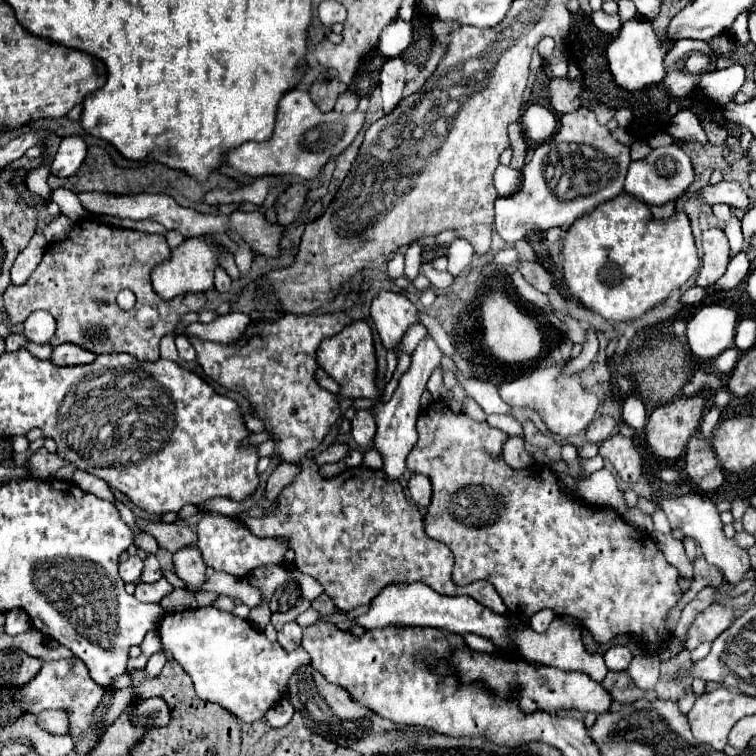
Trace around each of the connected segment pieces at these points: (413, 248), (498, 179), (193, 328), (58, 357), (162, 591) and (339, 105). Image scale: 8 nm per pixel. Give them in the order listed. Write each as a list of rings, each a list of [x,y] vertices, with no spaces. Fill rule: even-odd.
[[[418,238],[418,240],[414,240],[414,242],[404,250],[404,254],[406,254],[406,270],[404,270],[404,274],[410,278],[410,282],[412,282],[412,280],[418,276],[418,272],[420,272],[420,264],[422,264],[422,258],[420,258],[422,242],[424,242],[424,238]]]
[[[500,164],[494,172],[494,188],[500,196],[508,196],[516,192],[520,188],[520,180],[522,180],[520,170],[512,170],[510,166],[504,164]]]
[[[230,312],[224,316],[218,316],[216,322],[210,324],[188,324],[184,334],[186,336],[196,336],[202,340],[210,340],[210,342],[218,342],[218,344],[232,344],[236,342],[244,330],[250,324],[250,316],[242,314],[242,312]]]
[[[66,342],[66,344],[60,344],[54,348],[54,354],[52,354],[52,362],[58,364],[58,366],[76,366],[76,364],[90,364],[92,360],[96,358],[94,352],[86,352],[84,348],[72,344],[72,342]]]
[[[160,578],[160,580],[154,582],[154,584],[138,582],[134,596],[136,596],[140,602],[156,602],[156,604],[158,604],[170,590],[172,590],[172,586],[170,586],[164,578]]]
[[[348,88],[346,92],[342,92],[338,96],[336,106],[334,106],[334,112],[338,112],[338,114],[350,114],[350,112],[356,110],[356,106],[358,106],[358,96]]]

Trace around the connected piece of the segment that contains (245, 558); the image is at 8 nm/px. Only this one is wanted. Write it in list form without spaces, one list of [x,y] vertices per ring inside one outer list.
[[[204,512],[202,520],[196,526],[196,534],[198,534],[198,548],[202,552],[206,566],[212,566],[214,570],[224,570],[238,578],[248,576],[250,570],[258,566],[284,564],[284,554],[290,548],[286,540],[254,536],[244,522],[240,522],[238,518],[218,514],[218,512]]]

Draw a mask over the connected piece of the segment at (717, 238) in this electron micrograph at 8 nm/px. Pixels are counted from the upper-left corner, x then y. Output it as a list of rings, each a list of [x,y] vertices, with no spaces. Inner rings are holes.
[[[710,228],[702,232],[702,248],[704,248],[704,258],[696,284],[700,288],[706,288],[710,284],[716,284],[716,280],[726,272],[726,266],[730,262],[728,258],[730,246],[728,238],[720,228]]]

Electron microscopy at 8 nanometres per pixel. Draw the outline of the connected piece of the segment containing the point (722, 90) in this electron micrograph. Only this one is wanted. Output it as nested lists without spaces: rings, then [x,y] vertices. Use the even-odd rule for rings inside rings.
[[[736,62],[730,68],[708,72],[700,78],[700,88],[720,106],[728,104],[744,84],[744,68]]]

